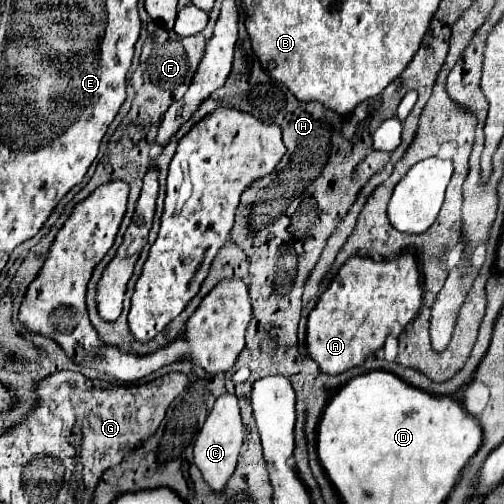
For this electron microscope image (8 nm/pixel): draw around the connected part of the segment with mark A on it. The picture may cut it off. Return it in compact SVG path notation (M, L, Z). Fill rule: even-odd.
M403 253L393 261L375 263L369 257L353 255L331 281L331 285L321 293L317 307L309 313L307 319L307 349L311 359L325 371L327 375L339 375L349 371L351 367L361 365L371 353L383 347L385 339L399 337L403 329L419 315L423 307L423 283L417 257L413 253Z

